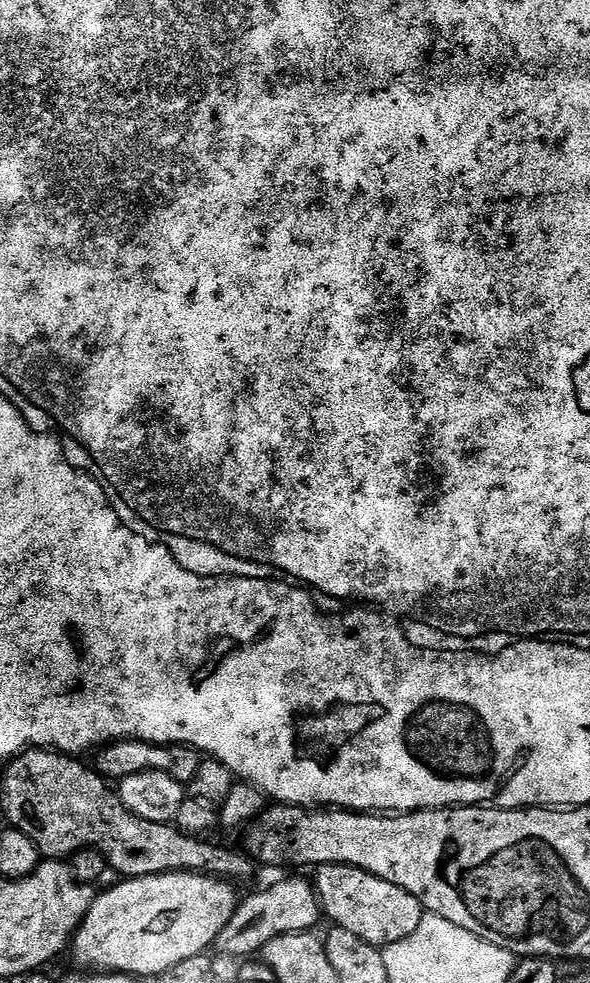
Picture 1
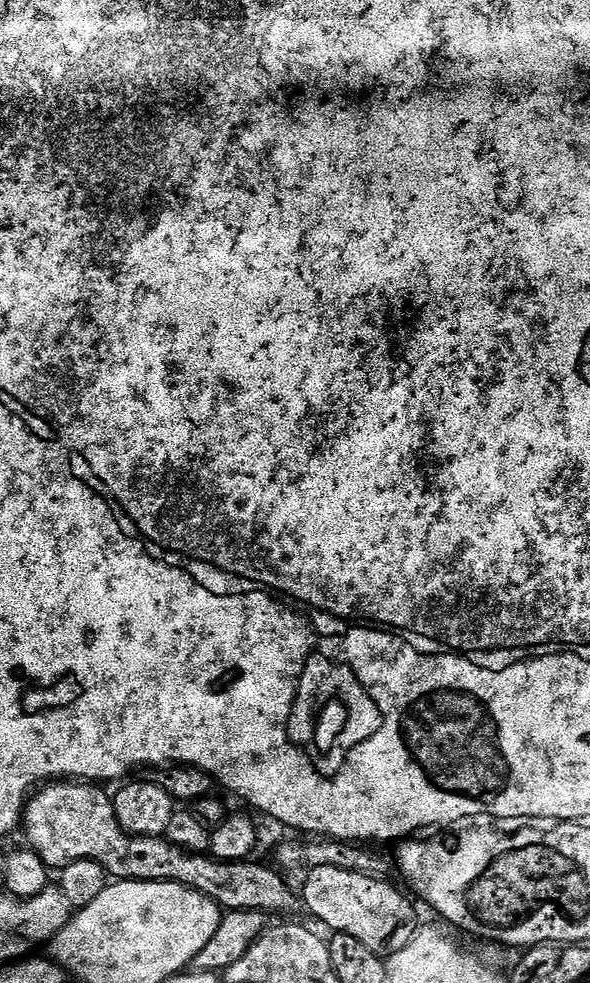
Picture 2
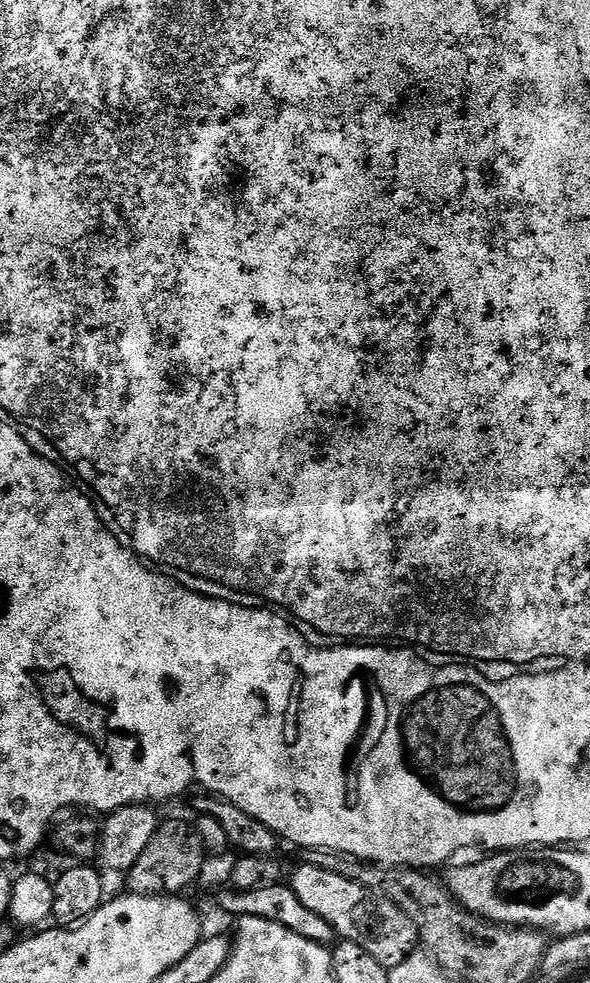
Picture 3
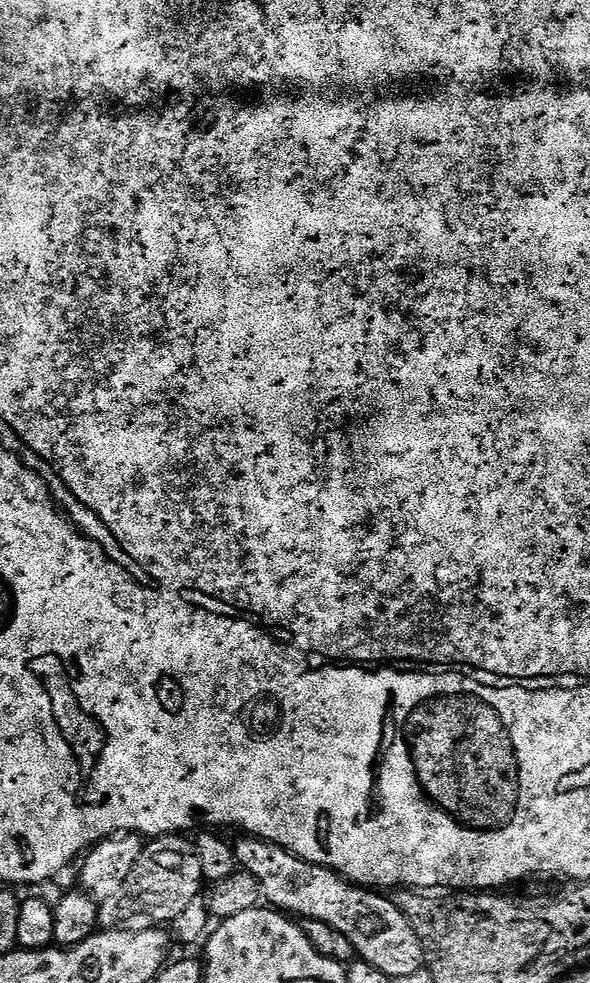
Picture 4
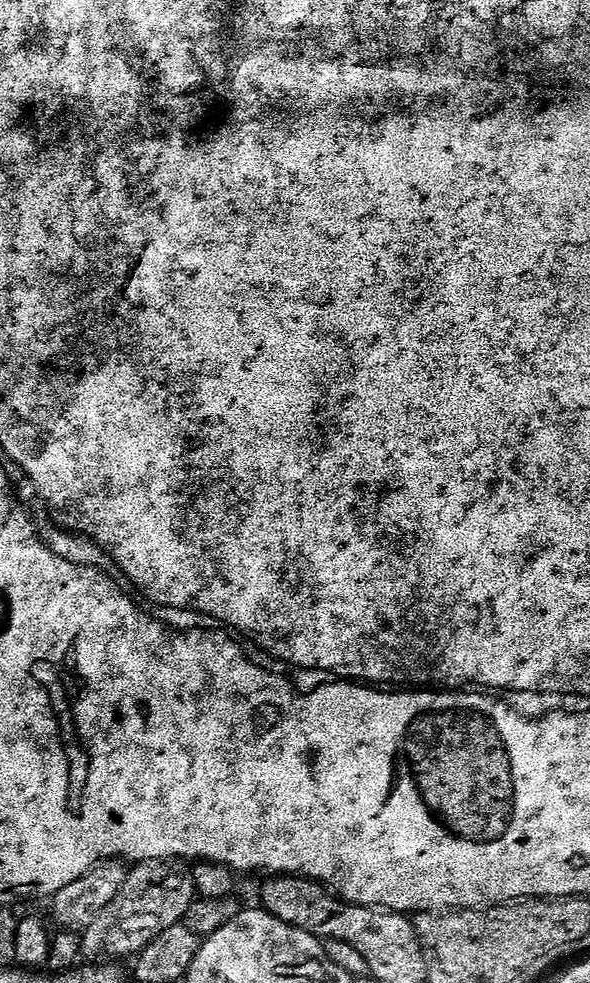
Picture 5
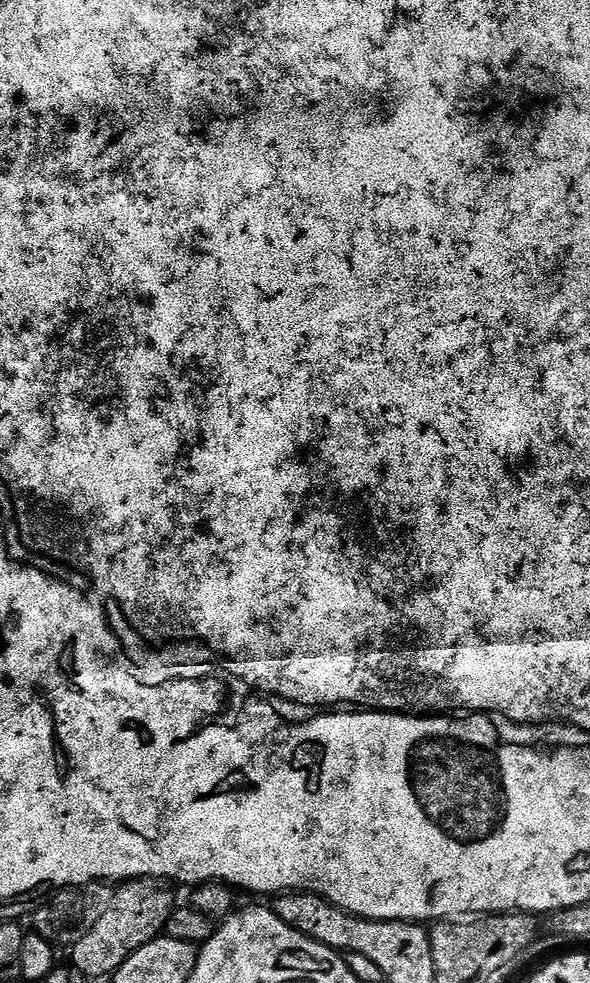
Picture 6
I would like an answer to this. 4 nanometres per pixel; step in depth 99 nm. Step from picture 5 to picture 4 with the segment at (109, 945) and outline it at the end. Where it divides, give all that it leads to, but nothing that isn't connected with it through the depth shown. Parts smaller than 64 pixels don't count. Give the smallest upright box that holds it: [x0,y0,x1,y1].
[99,834,205,930]

